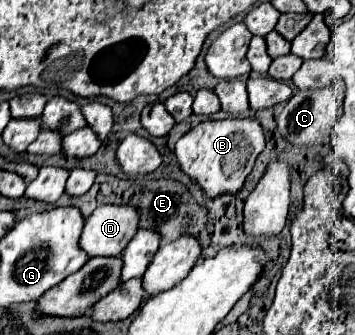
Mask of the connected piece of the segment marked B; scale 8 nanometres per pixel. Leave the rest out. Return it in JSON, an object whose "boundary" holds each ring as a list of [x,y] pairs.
{"boundary":[[[225,118],[205,120],[183,134],[175,144],[179,166],[185,174],[197,180],[197,184],[209,194],[219,196],[223,192],[237,194],[249,176],[255,158],[265,148],[265,134],[255,118]]]}

